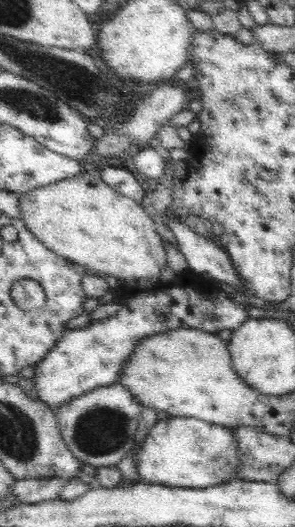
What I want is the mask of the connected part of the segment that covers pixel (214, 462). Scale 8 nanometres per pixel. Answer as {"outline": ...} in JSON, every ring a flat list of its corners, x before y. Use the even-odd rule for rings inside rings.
{"outline":[[185,416,156,421,136,450,135,461,139,478,145,483,195,489,232,480,239,465,230,428]]}

